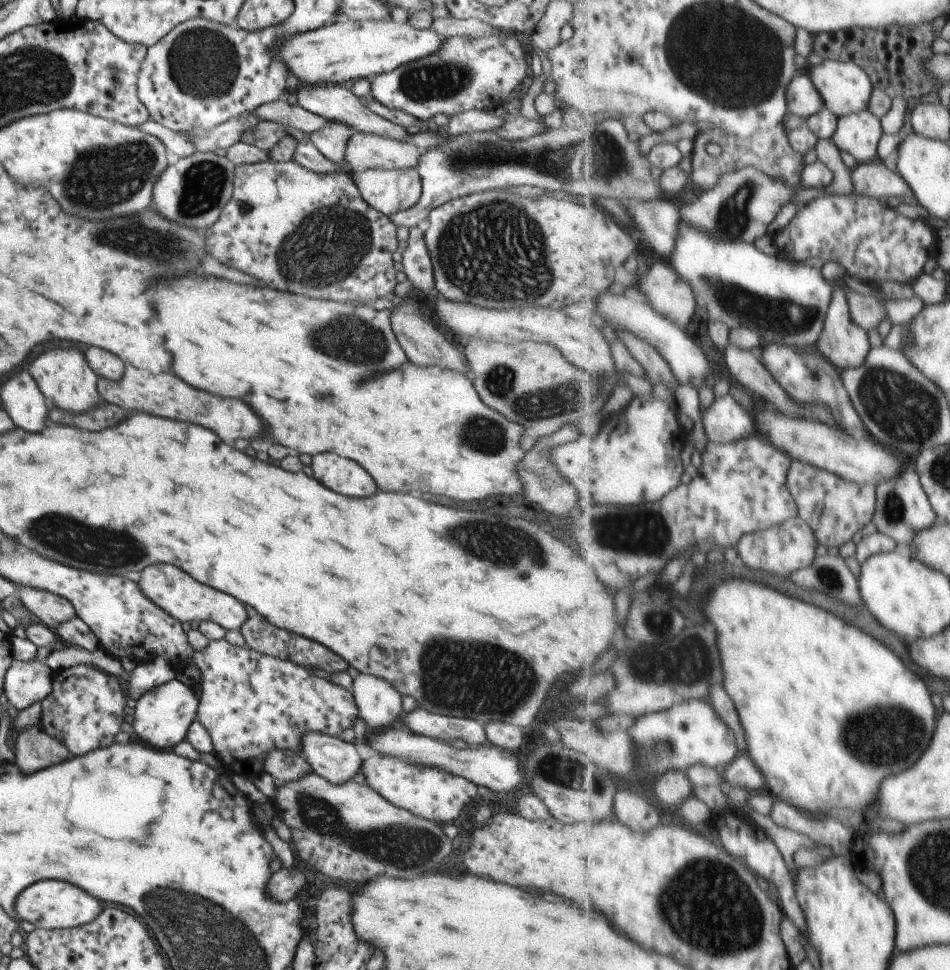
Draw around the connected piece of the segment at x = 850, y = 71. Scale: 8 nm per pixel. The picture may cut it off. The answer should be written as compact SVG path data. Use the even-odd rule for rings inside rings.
M824 60L806 71L833 114L840 117L868 109L875 88L869 73L857 64Z

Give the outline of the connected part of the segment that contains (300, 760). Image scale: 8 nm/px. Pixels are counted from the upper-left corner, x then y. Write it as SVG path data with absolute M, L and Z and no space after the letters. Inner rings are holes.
M271 749L262 758L262 768L275 782L292 781L311 771L301 753L289 749Z

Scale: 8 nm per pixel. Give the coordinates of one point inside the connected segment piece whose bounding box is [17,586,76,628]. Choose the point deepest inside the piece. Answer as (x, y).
(51, 610)

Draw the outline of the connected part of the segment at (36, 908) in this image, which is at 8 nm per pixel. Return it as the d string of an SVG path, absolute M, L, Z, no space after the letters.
M41 880L41 882L35 882L35 884L23 888L23 892L19 892L15 897L12 910L18 921L25 920L34 927L47 930L70 929L87 924L100 911L97 900L93 900L89 894L81 892L79 888L59 882L59 880Z

